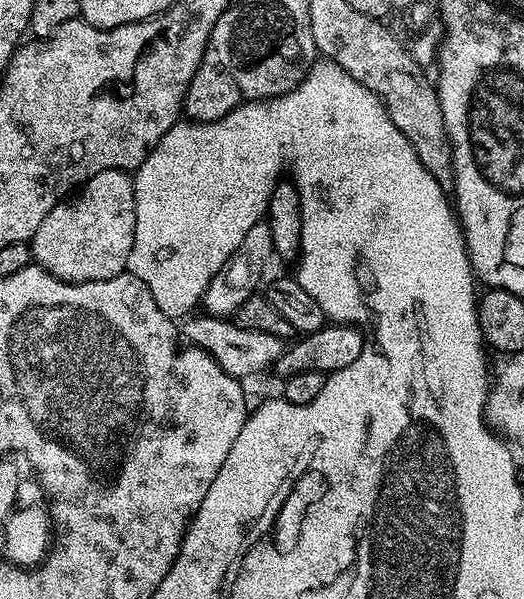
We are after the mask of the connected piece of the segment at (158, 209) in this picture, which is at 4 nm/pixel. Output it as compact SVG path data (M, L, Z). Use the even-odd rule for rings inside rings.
M317 59L312 62L308 73L287 93L269 97L266 101L246 101L238 108L229 111L225 117L219 117L217 121L188 119L185 120L185 125L183 123L173 125L171 131L152 148L150 155L135 169L132 177L136 226L134 247L130 251L127 272L142 279L142 283L146 283L150 295L154 295L154 303L162 307L166 316L173 319L187 318L193 312L191 309L201 304L210 279L214 279L214 275L218 275L220 268L234 255L246 231L265 216L271 191L278 182L281 176L279 173L283 171L284 165L292 165L290 177L296 184L303 204L301 219L303 245L299 253L301 261L295 266L297 269L294 277L326 309L329 322L339 323L342 319L348 319L356 305L364 305L364 313L366 313L366 295L370 289L380 289L380 305L388 305L388 313L396 313L396 305L404 305L394 321L404 321L404 313L408 313L410 321L428 321L428 313L460 313L460 305L474 305L472 265L468 262L468 250L464 248L462 230L450 204L449 196L447 199L444 195L445 186L434 179L434 175L430 175L426 167L422 167L422 159L418 159L410 139L406 139L406 135L402 135L402 131L394 127L394 123L387 115L386 107L380 101L380 97L374 95L374 91L370 91L362 83L354 80L338 63Z

